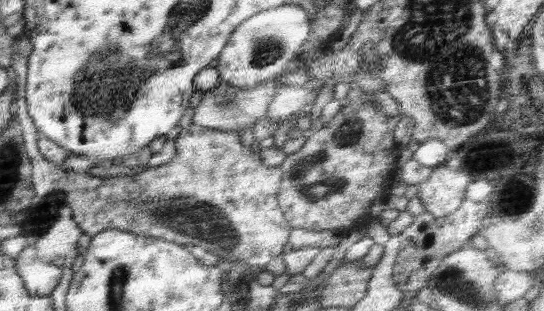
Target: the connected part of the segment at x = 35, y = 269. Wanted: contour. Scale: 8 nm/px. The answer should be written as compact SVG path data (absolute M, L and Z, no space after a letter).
M29 245L16 256L16 271L24 280L28 294L50 295L60 282L63 267L42 260L36 255L36 249Z

